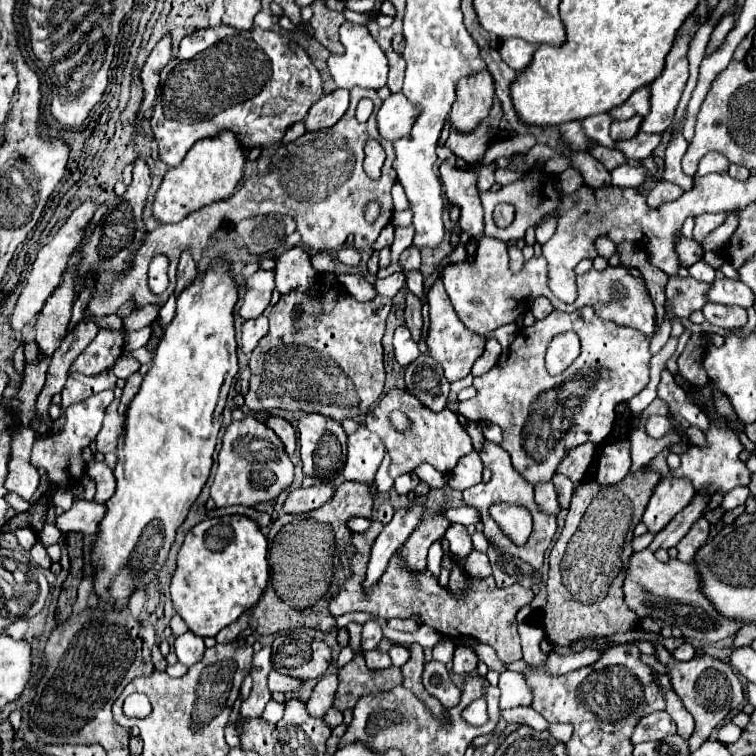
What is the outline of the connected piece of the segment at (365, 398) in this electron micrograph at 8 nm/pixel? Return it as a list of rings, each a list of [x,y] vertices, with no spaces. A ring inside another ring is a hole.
[[[291,291],[291,293],[287,293],[287,295],[281,295],[281,299],[279,299],[279,303],[271,309],[271,313],[269,313],[269,321],[271,321],[271,327],[269,327],[269,333],[259,341],[259,345],[255,347],[255,351],[251,353],[251,361],[249,361],[249,369],[251,369],[251,381],[249,381],[249,393],[245,395],[245,405],[251,409],[251,411],[269,411],[269,409],[287,409],[287,411],[297,411],[297,413],[307,413],[307,411],[315,411],[315,409],[327,409],[327,415],[331,415],[331,417],[341,417],[341,419],[349,419],[349,417],[359,417],[359,415],[365,415],[365,413],[369,413],[369,409],[375,405],[375,401],[379,399],[379,395],[383,393],[383,383],[385,383],[385,369],[383,369],[383,345],[381,345],[381,339],[383,339],[383,331],[385,331],[385,319],[387,319],[387,315],[389,315],[389,311],[391,311],[391,299],[389,297],[375,297],[371,303],[359,303],[359,301],[355,301],[349,293],[345,293],[345,291],[341,291],[339,293],[339,301],[335,303],[335,307],[333,307],[333,311],[329,313],[329,315],[323,315],[323,317],[317,317],[315,315],[315,311],[317,311],[317,307],[319,307],[319,303],[317,303],[317,299],[315,297],[307,297],[305,293],[301,293],[301,291]]]

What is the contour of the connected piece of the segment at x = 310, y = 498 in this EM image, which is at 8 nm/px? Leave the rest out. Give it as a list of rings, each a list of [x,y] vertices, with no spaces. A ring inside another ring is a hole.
[[[319,481],[307,489],[295,489],[283,503],[285,513],[307,513],[313,509],[323,507],[335,493],[331,481]]]

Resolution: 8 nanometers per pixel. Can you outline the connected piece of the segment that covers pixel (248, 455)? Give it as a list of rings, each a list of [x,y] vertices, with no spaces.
[[[251,415],[243,421],[233,421],[227,427],[217,461],[215,481],[211,485],[211,499],[217,503],[217,507],[253,507],[261,501],[277,499],[279,493],[285,491],[293,481],[293,463],[283,451],[283,443],[279,443],[279,437],[267,429],[265,423]]]

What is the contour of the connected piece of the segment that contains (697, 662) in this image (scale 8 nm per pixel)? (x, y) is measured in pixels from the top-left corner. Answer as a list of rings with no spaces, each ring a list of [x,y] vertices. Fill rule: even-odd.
[[[653,643],[655,647],[655,657],[657,661],[667,669],[665,675],[669,677],[673,691],[681,697],[681,701],[685,703],[685,709],[693,715],[695,719],[695,731],[689,739],[689,747],[691,753],[695,749],[699,749],[699,743],[703,743],[703,739],[707,739],[711,735],[711,731],[733,711],[741,705],[743,701],[743,689],[741,683],[737,679],[737,675],[731,671],[731,667],[727,663],[721,663],[717,659],[713,659],[711,655],[701,655],[697,659],[691,659],[687,663],[675,661],[671,651],[667,651],[661,643]]]

